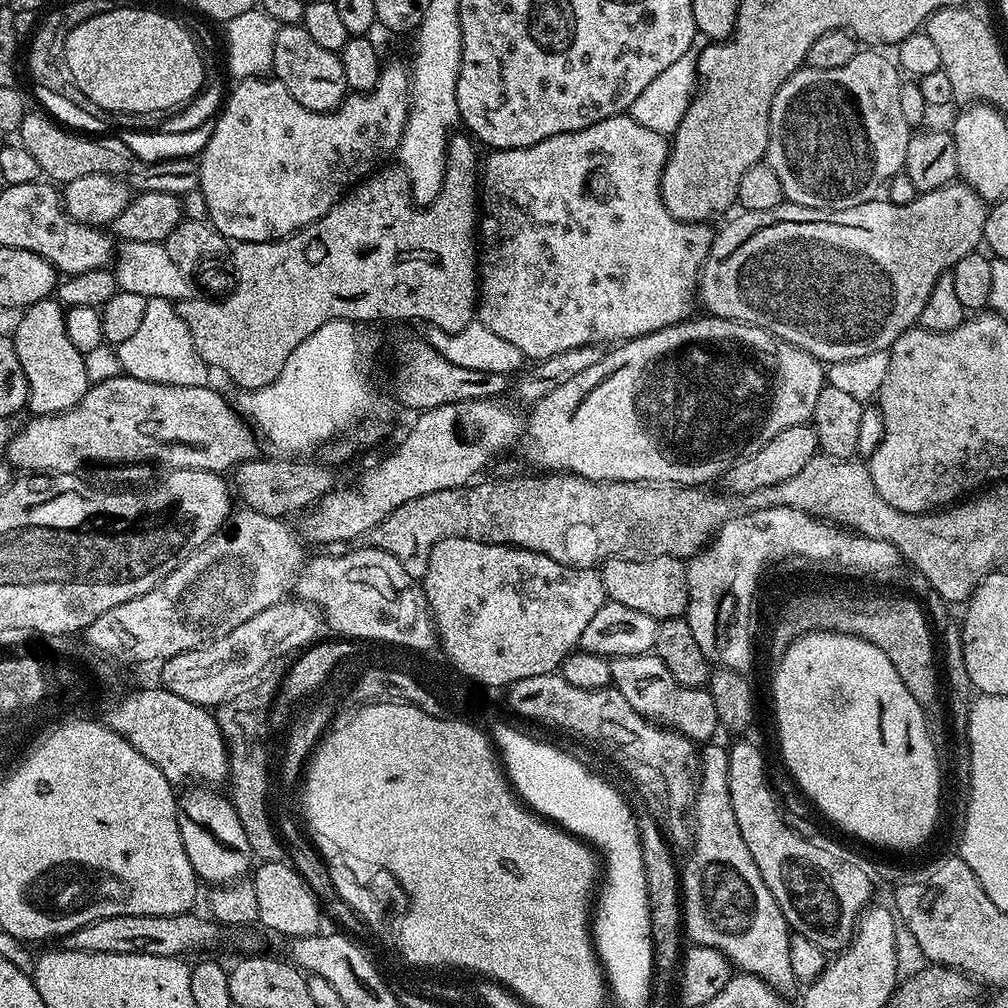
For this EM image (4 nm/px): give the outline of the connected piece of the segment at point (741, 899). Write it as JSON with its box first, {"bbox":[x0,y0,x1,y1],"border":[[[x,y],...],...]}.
{"bbox":[680,742,797,994],"border":[[[708,742],[703,745],[700,752],[700,774],[696,785],[696,803],[694,805],[694,835],[692,837],[692,851],[687,853],[685,862],[682,864],[682,875],[680,877],[680,887],[682,889],[682,928],[687,939],[692,944],[701,944],[714,950],[718,950],[732,964],[733,969],[741,973],[757,976],[759,980],[764,980],[771,988],[776,989],[781,994],[788,994],[788,991],[797,983],[794,974],[790,970],[790,942],[788,941],[790,929],[778,902],[774,902],[774,894],[762,882],[762,874],[758,866],[754,866],[754,858],[750,858],[750,850],[746,850],[746,842],[742,842],[742,830],[738,830],[738,818],[734,818],[734,806],[730,806],[730,778],[728,777],[728,748],[725,745]]]}

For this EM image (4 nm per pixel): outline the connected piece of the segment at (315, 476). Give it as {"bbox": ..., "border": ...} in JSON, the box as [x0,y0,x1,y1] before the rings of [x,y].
{"bbox":[230,458,338,517],"border":[[[272,458],[276,460],[243,460],[230,472],[230,488],[244,508],[258,514],[283,517],[284,512],[301,513],[315,505],[321,496],[337,487],[338,480],[331,467],[323,462],[303,464],[300,458]]]}

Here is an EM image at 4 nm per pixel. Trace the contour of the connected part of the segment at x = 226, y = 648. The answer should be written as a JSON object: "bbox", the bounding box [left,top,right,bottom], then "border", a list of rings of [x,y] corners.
{"bbox":[159,598,326,710],"border":[[[285,598],[262,610],[262,614],[254,614],[250,622],[242,622],[242,626],[237,626],[222,638],[212,640],[207,646],[174,654],[163,661],[159,665],[159,683],[166,690],[178,694],[178,698],[186,698],[186,702],[212,710],[223,703],[224,692],[228,692],[232,684],[248,680],[248,676],[252,676],[252,672],[256,672],[264,660],[276,660],[276,656],[280,656],[280,652],[288,652],[288,648],[303,650],[317,643],[325,635],[323,632],[326,632],[326,621],[315,604],[305,604],[299,598]]]}

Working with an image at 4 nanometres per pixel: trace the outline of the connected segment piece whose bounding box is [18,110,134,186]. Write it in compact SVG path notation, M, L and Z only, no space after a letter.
M29 110L26 118L22 118L18 143L30 150L31 156L38 161L41 173L60 186L74 182L74 178L82 178L86 174L123 177L134 164L130 148L119 135L79 136L78 133L55 124L46 113L36 110Z

